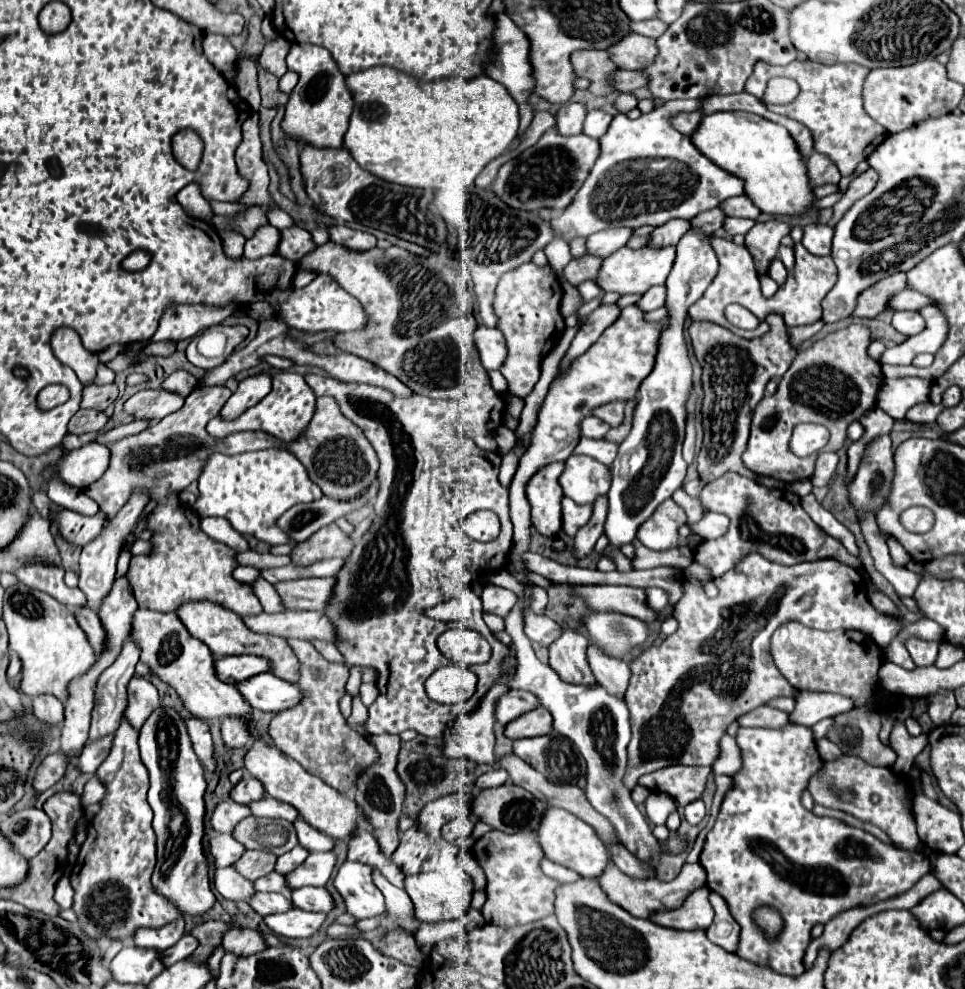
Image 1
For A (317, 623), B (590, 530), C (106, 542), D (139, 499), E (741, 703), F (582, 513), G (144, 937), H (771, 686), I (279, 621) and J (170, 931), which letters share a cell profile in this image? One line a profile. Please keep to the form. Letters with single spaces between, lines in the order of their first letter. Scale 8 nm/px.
A I
B
C D
E H
F
G J

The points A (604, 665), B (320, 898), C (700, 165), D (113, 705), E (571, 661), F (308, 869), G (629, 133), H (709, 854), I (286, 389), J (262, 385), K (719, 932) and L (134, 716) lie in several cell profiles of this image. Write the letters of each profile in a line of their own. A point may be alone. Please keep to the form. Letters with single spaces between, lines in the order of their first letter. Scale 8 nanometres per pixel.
A
B
C G
D
E
F
H
I
J
K
L

